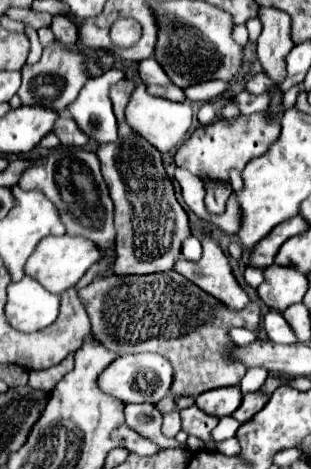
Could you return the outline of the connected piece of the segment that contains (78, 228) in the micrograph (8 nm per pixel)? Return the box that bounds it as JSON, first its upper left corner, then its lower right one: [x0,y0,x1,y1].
[18,148,114,290]

